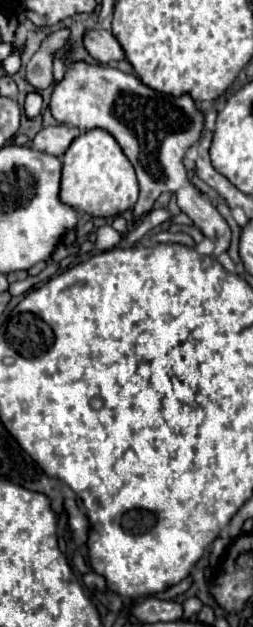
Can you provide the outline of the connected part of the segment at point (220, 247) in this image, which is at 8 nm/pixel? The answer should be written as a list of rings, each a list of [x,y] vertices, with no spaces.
[[[76,60],[66,66],[64,78],[54,84],[50,112],[62,124],[70,124],[82,130],[102,128],[116,138],[122,152],[132,162],[140,184],[140,198],[132,208],[132,224],[138,224],[142,216],[152,210],[152,204],[160,192],[168,190],[176,194],[178,206],[184,214],[188,214],[192,224],[214,242],[214,256],[228,252],[232,240],[230,226],[208,202],[208,198],[188,182],[186,168],[182,166],[182,158],[188,148],[200,140],[204,124],[200,110],[188,94],[178,98],[162,94],[144,86],[134,74],[126,74],[104,64]]]

